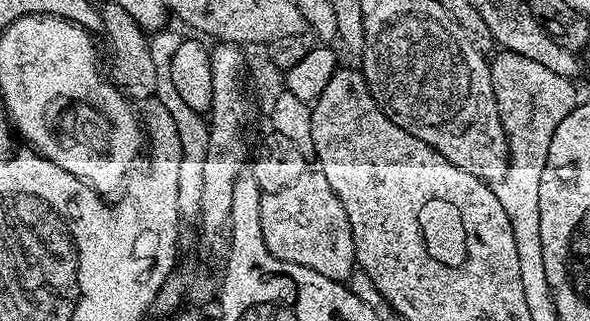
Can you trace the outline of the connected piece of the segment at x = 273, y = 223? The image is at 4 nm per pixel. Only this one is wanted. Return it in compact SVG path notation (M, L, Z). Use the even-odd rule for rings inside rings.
M306 172L301 178L294 180L294 184L281 190L265 193L260 200L260 223L262 224L262 240L266 248L278 260L290 264L302 264L302 268L322 272L322 276L342 283L347 283L352 270L357 269L352 225L346 216L346 208L342 208L342 200L338 200L334 188L330 188L324 174Z

